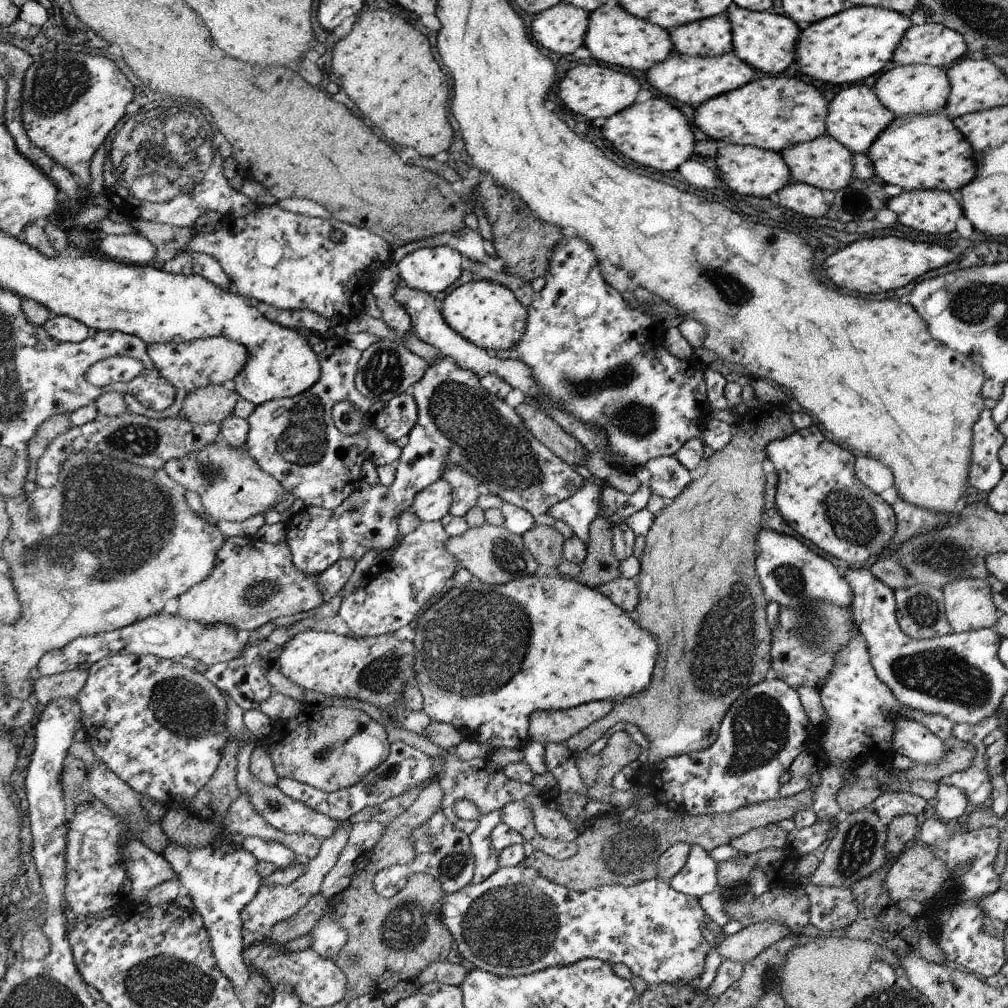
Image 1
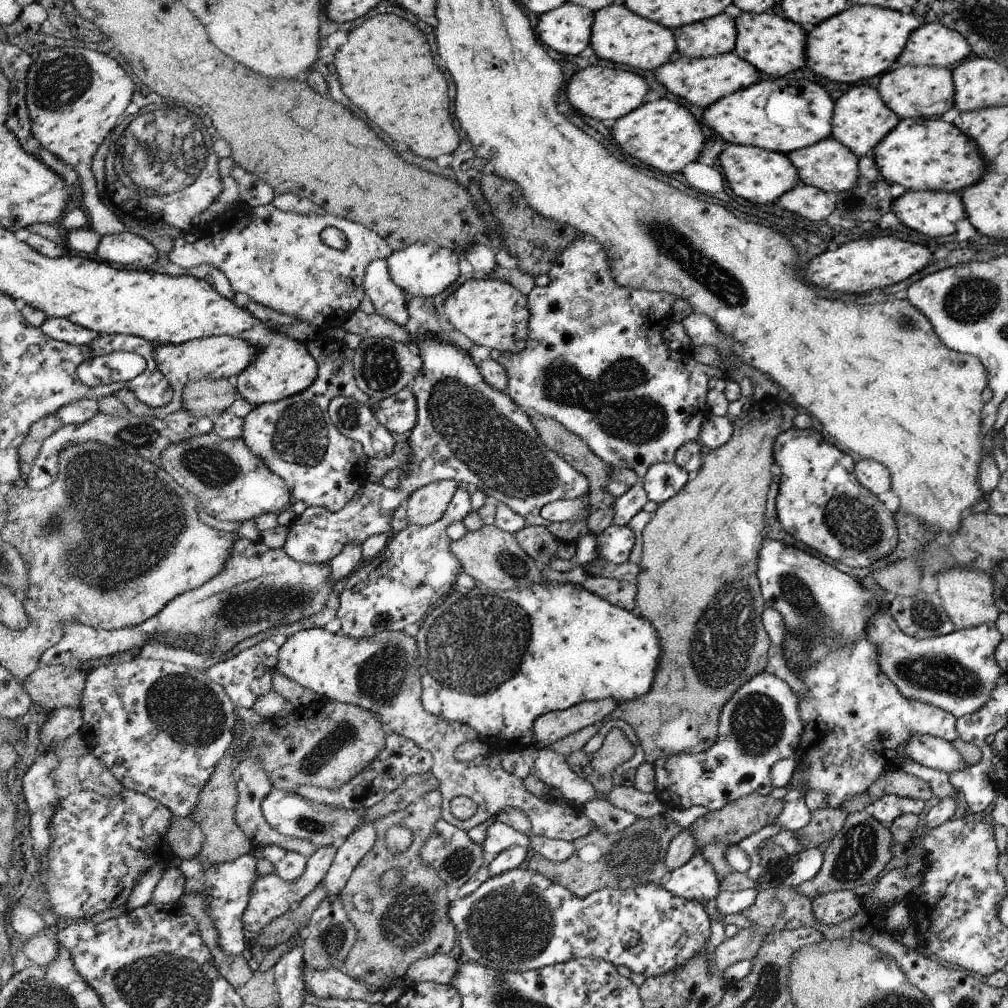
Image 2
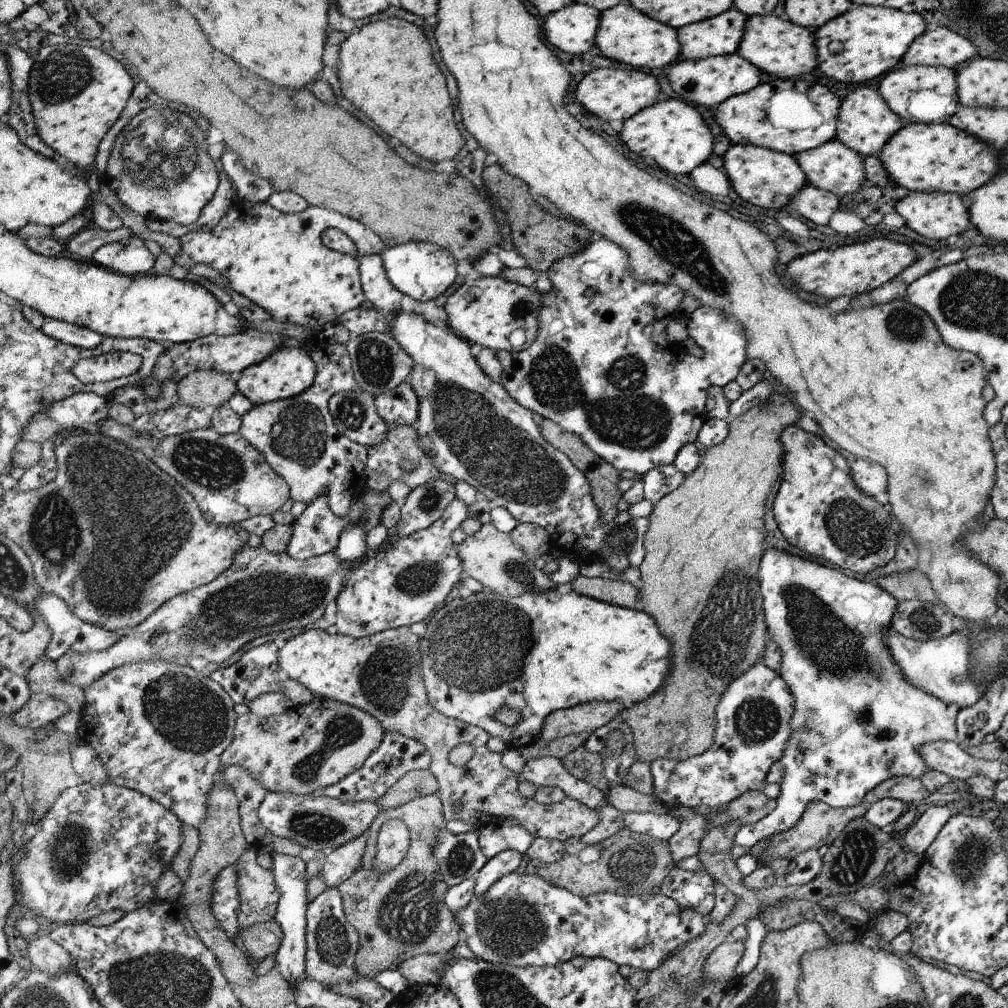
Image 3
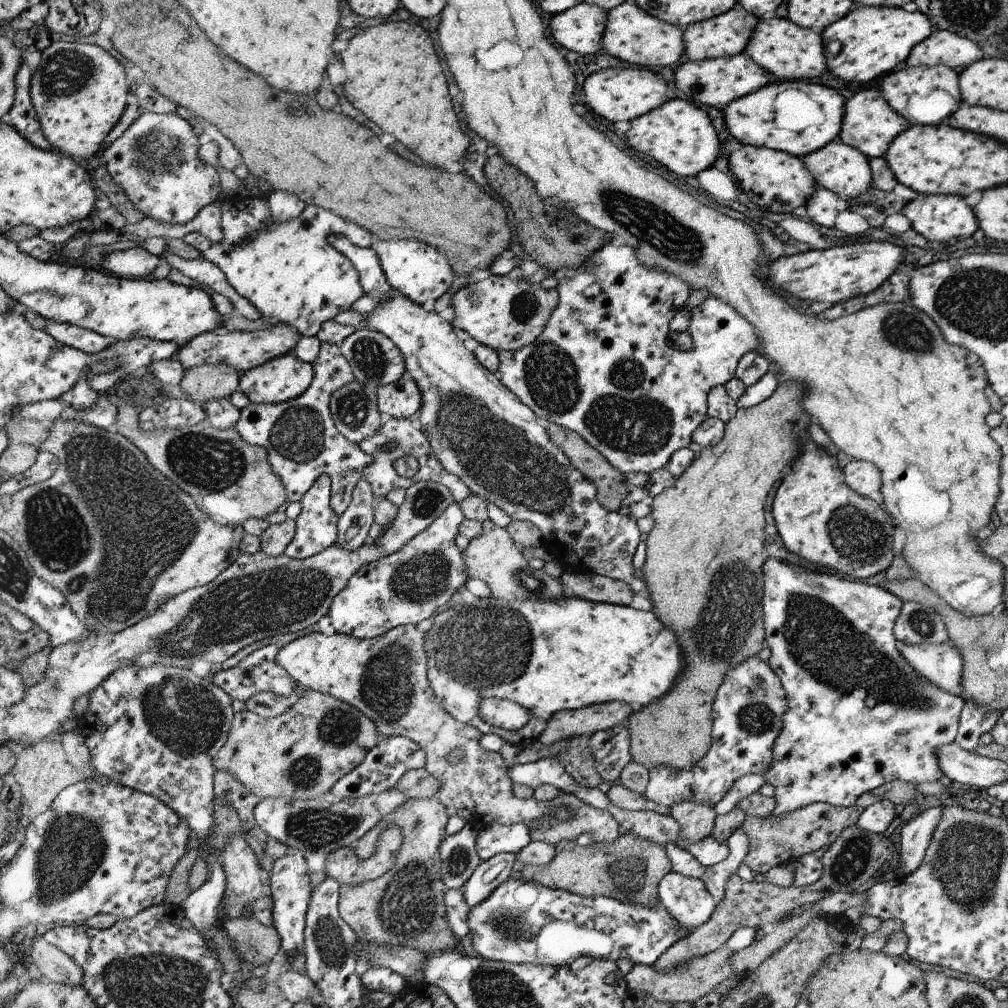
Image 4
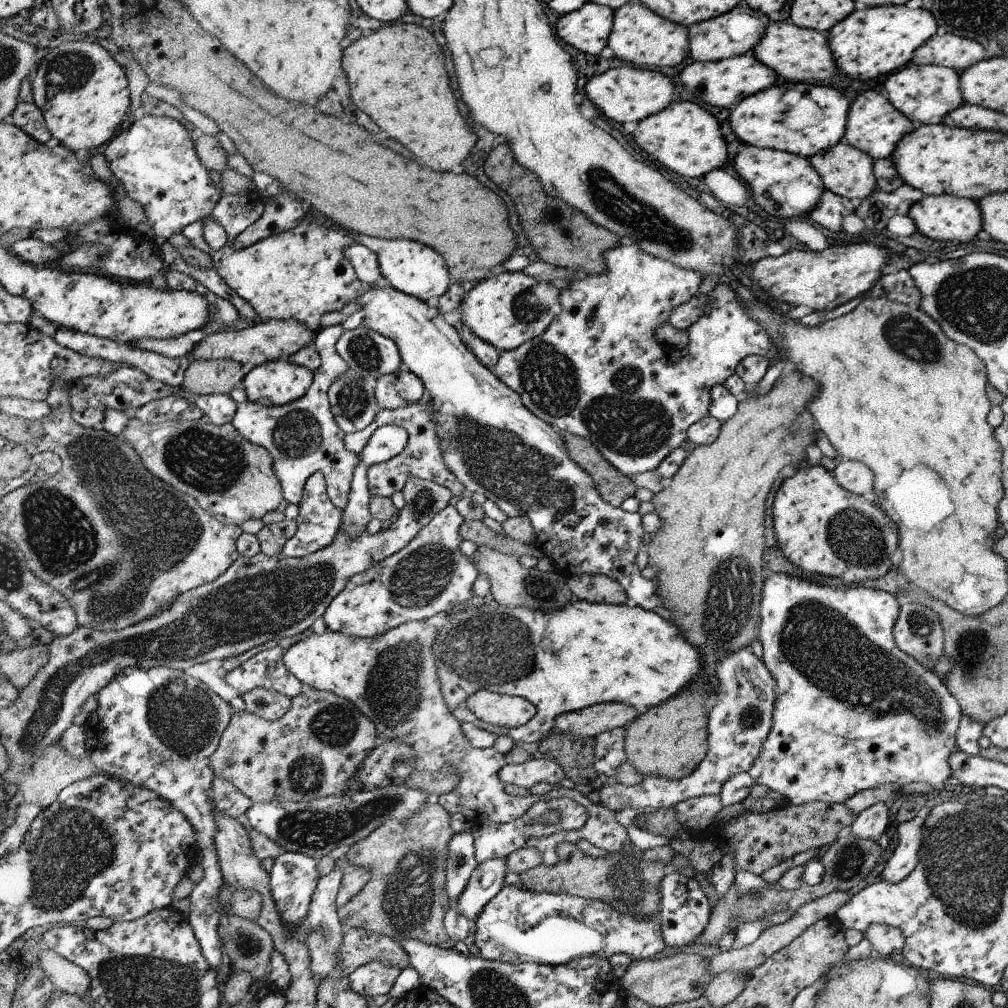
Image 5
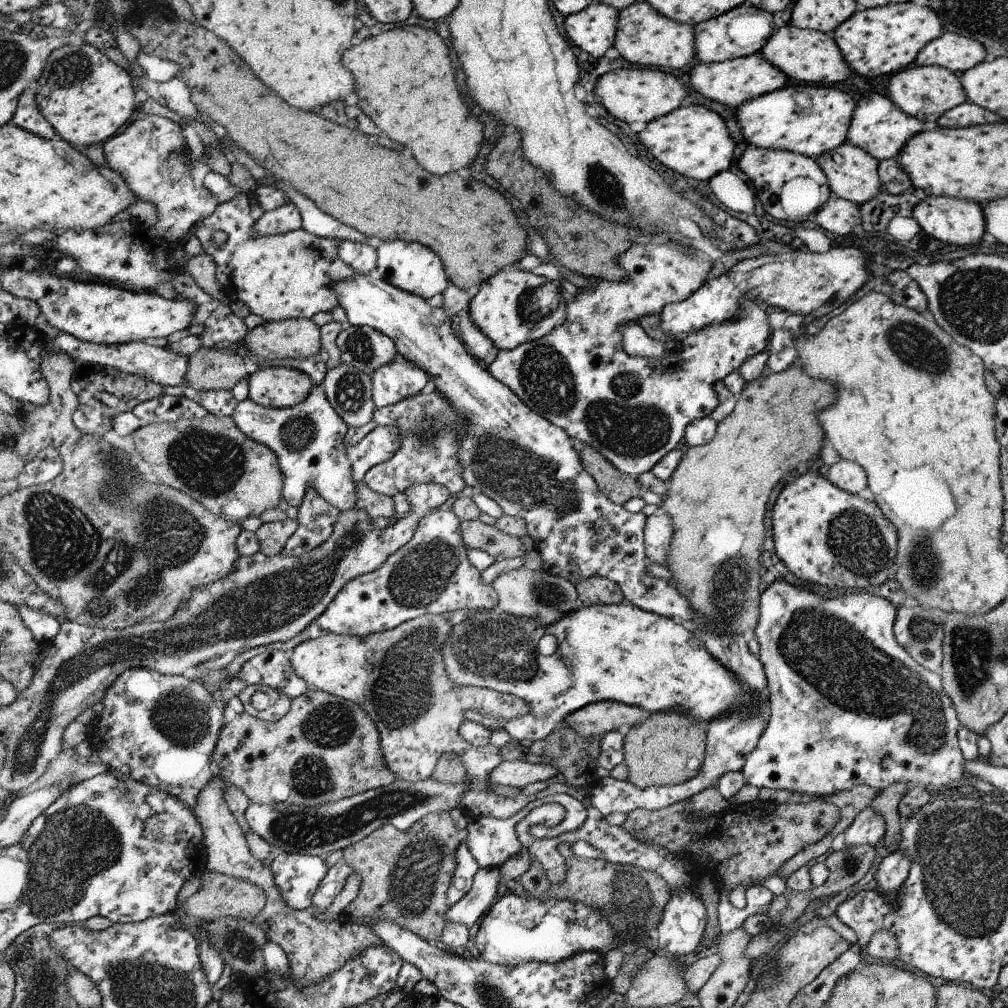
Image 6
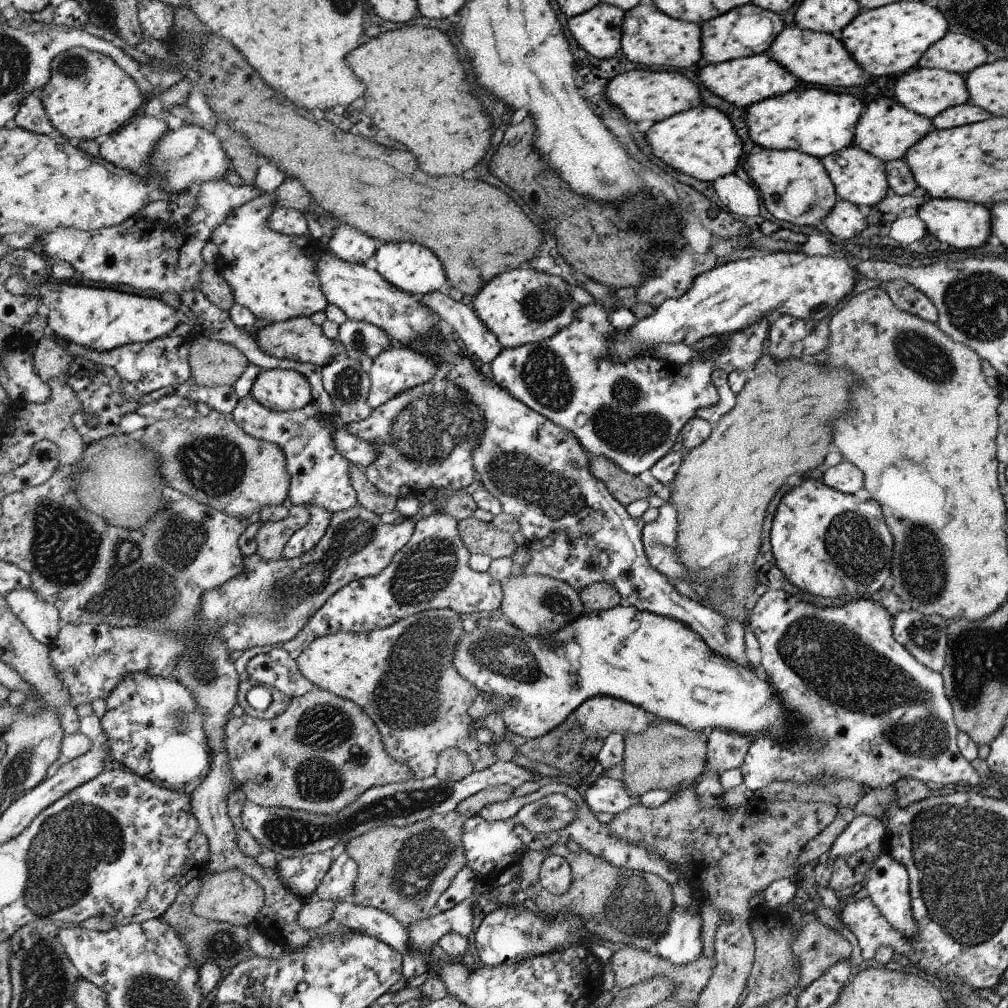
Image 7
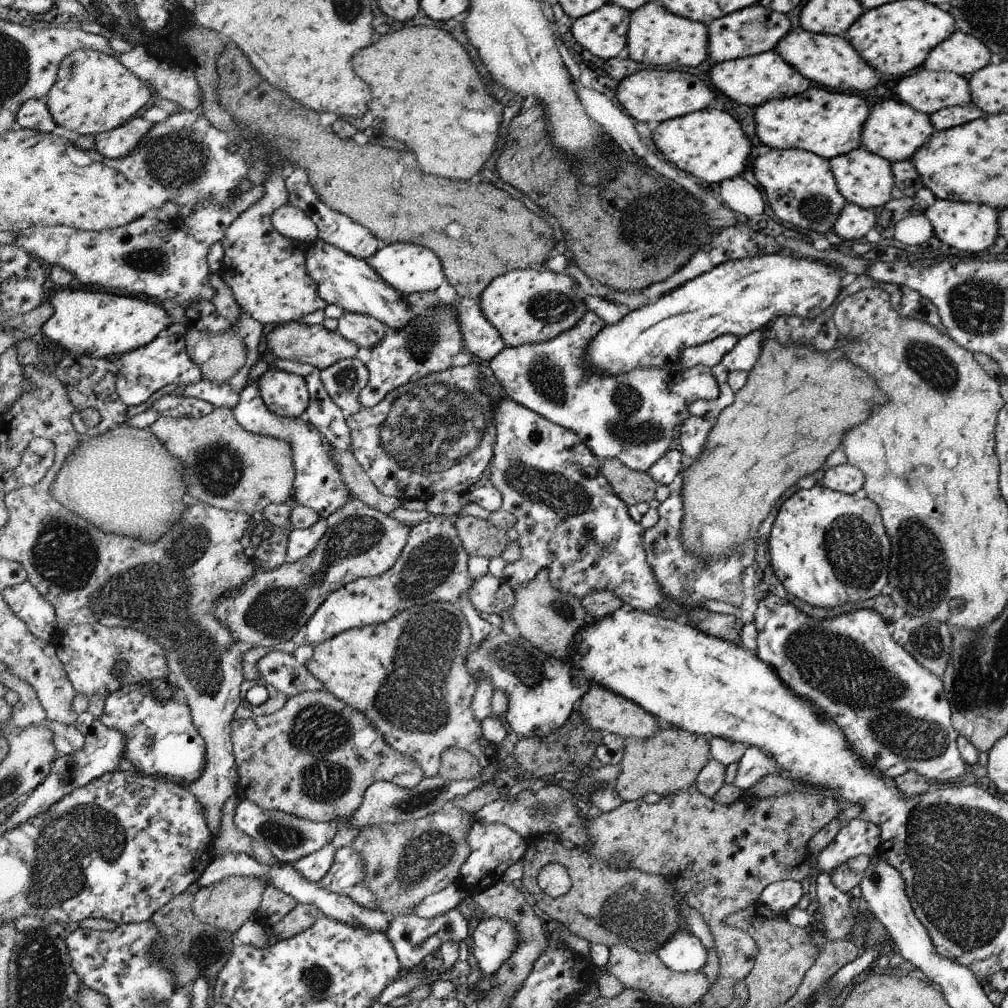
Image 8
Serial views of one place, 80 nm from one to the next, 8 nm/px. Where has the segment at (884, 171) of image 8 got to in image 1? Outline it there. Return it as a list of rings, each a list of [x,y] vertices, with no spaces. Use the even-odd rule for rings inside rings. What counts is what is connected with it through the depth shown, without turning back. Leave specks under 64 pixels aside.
[[[827,133],[810,142],[804,142],[792,146],[791,149],[782,150],[780,154],[786,160],[787,166],[791,168],[793,181],[814,186],[829,196],[837,190],[846,188],[855,179],[852,152]]]

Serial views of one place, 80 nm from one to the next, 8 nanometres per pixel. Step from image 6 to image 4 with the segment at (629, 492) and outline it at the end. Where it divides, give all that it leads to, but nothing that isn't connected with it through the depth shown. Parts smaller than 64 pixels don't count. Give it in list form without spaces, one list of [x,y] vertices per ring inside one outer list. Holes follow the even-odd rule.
[[[550,423],[548,426],[548,434],[550,435],[552,442],[559,446],[564,451],[564,454],[570,459],[570,461],[580,470],[583,474],[591,480],[596,490],[598,491],[599,503],[610,512],[618,512],[620,509],[620,502],[628,496],[630,488],[626,487],[626,474],[616,467],[613,467],[608,462],[607,458],[604,458],[603,454],[600,454],[599,450],[591,445],[583,437],[583,435],[576,434],[576,432],[565,429],[557,424]]]

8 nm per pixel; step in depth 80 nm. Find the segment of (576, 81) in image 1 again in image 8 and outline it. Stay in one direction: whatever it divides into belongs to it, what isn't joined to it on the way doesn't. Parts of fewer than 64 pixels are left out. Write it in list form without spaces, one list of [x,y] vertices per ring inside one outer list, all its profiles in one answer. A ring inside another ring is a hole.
[[[644,70],[636,74],[627,75],[616,90],[616,99],[620,107],[629,117],[638,122],[665,122],[680,118],[692,112],[710,108],[714,94],[708,84],[688,72],[666,72],[666,70]]]

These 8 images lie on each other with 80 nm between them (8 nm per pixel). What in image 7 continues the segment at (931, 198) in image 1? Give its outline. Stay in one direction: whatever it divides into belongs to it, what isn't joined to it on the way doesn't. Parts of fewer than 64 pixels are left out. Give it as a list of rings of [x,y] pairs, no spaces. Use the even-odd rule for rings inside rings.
[[[929,199],[926,204],[920,206],[917,216],[926,224],[926,230],[934,235],[940,243],[950,244],[956,250],[970,250],[977,248],[982,250],[986,238],[992,238],[993,214],[990,214],[984,206],[956,199]]]

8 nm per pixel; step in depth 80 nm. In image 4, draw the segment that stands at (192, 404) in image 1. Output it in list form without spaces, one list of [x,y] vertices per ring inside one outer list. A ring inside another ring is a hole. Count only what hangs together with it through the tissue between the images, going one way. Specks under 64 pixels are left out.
[[[204,364],[188,370],[181,388],[185,398],[201,404],[230,398],[239,388],[241,376],[238,373],[236,368],[226,364]]]

